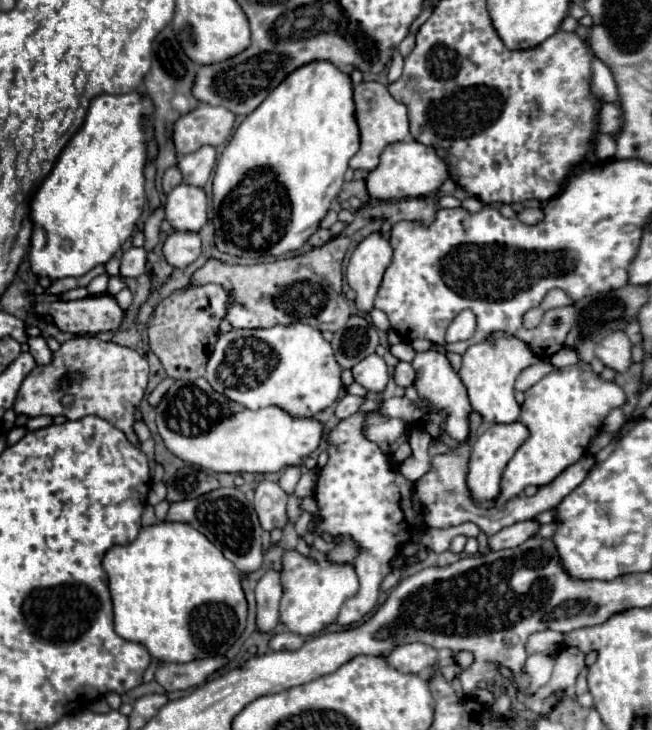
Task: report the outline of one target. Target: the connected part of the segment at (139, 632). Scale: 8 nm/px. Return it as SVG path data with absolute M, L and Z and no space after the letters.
M159 522L143 526L131 544L117 544L107 550L103 568L109 576L115 632L125 640L143 644L161 662L185 664L197 658L225 654L245 630L247 600L241 588L241 572L189 524Z

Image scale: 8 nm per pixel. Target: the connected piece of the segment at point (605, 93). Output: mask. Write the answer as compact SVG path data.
M593 58L591 68L593 68L593 82L591 82L593 94L603 102L619 102L617 84L611 76L611 70L599 58Z

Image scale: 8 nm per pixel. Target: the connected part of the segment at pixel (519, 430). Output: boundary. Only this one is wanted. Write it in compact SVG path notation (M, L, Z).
M511 422L511 424L493 424L487 428L473 444L471 458L469 458L469 474L467 474L467 484L471 490L473 500L495 500L499 494L499 482L501 474L511 460L511 456L517 452L517 448L529 438L529 428L521 422Z

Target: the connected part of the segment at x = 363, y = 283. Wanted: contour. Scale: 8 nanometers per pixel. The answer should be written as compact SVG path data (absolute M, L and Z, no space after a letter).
M371 232L351 254L345 276L349 286L357 292L355 306L361 312L369 312L373 308L373 298L389 262L391 244L381 232Z

